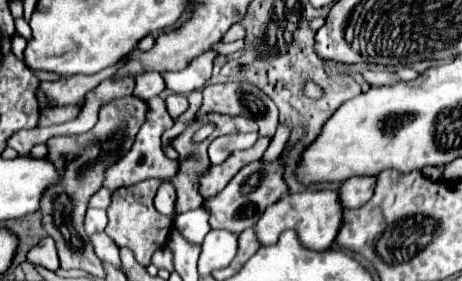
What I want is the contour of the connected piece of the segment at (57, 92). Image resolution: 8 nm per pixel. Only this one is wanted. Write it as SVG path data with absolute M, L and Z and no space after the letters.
M122 59L120 63L100 71L100 73L94 73L94 75L76 75L76 77L66 77L66 79L60 79L60 81L46 81L42 83L42 89L46 91L50 103L54 107L60 107L60 105L76 105L80 103L88 91L92 91L96 85L100 85L104 79L110 79L118 73L120 67L126 65L126 59Z

